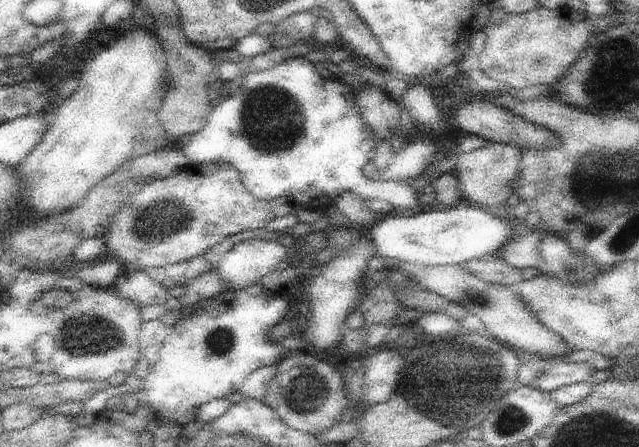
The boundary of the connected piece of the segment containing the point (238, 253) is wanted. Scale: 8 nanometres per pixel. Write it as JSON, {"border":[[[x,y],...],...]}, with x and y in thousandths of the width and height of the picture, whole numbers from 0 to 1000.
{"border":[[[388,535],[366,548],[341,593],[354,649],[385,649],[407,635],[410,620],[429,609],[441,582],[452,579],[444,546],[432,537]]]}

